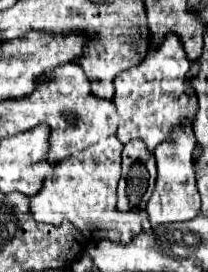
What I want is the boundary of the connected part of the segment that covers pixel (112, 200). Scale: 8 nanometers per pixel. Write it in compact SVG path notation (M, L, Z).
M109 136L101 142L85 148L77 156L69 156L69 158L61 160L57 164L57 176L53 176L53 180L49 180L49 184L45 184L45 188L37 196L29 198L33 218L37 222L47 222L47 224L55 224L55 226L59 226L63 220L69 220L85 236L87 242L111 240L115 244L129 244L137 234L143 232L143 220L147 220L149 216L145 210L137 210L137 212L119 212L117 210L117 182L121 176L121 148L123 148L123 144L115 136Z

